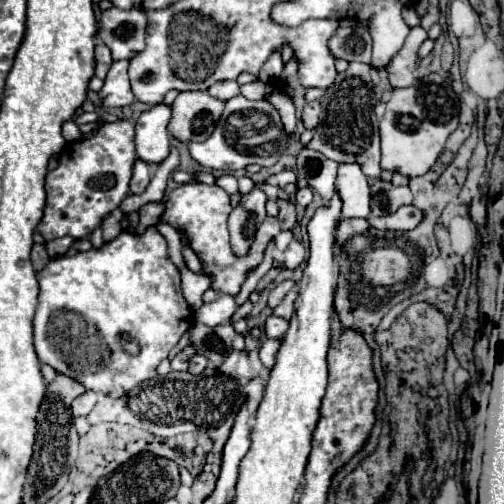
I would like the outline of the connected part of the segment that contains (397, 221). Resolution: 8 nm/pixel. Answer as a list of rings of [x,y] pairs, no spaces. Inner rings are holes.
[[[401,206],[395,214],[389,214],[389,216],[371,216],[369,222],[379,228],[379,230],[413,230],[419,222],[423,220],[423,212],[415,206]]]

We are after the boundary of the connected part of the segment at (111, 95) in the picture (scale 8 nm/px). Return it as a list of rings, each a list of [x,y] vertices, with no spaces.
[[[129,60],[113,62],[113,66],[111,66],[111,70],[107,74],[105,86],[99,92],[99,98],[103,100],[103,106],[123,108],[123,106],[129,106],[129,104],[135,102],[135,96],[133,96],[131,86],[129,86],[127,66],[129,66]]]

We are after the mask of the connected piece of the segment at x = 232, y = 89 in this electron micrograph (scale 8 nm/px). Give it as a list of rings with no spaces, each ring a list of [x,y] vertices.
[[[223,80],[223,82],[217,82],[217,84],[213,84],[207,92],[209,92],[211,96],[223,100],[223,102],[229,100],[229,98],[233,98],[233,96],[239,96],[239,94],[241,94],[239,84],[237,84],[235,80]]]

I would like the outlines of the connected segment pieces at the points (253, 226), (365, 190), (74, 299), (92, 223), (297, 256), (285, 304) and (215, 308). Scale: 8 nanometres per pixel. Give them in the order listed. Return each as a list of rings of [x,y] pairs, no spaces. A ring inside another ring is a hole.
[[[255,184],[249,194],[241,196],[239,206],[229,216],[229,232],[231,232],[231,246],[235,254],[243,256],[255,238],[257,226],[265,220],[265,202],[267,194]]]
[[[357,164],[339,166],[337,190],[343,200],[343,218],[367,218],[371,214],[370,186]]]
[[[147,228],[141,236],[121,232],[113,242],[99,250],[53,258],[37,272],[37,282],[39,298],[33,332],[39,360],[53,366],[57,372],[79,380],[87,390],[103,392],[113,398],[125,396],[137,384],[153,378],[159,362],[167,358],[169,350],[189,330],[193,320],[193,312],[181,292],[181,276],[173,266],[167,254],[167,242],[157,228]]]
[[[117,120],[103,124],[93,138],[69,142],[59,154],[59,166],[47,172],[47,204],[45,214],[37,226],[45,242],[61,236],[89,238],[89,234],[103,224],[103,220],[119,208],[129,194],[129,180],[135,164],[135,124]]]
[[[291,240],[291,244],[287,246],[287,250],[285,250],[285,266],[287,268],[297,268],[301,262],[305,260],[305,248],[301,246],[301,242],[297,242],[297,240]]]
[[[291,290],[291,292],[281,300],[281,304],[273,310],[273,314],[275,314],[275,316],[283,316],[285,320],[289,320],[289,318],[291,318],[291,312],[293,312],[295,296],[297,296],[297,290]]]
[[[217,296],[215,302],[203,304],[195,312],[195,320],[205,324],[205,326],[219,326],[219,324],[229,324],[233,312],[237,310],[235,298],[233,296]]]

